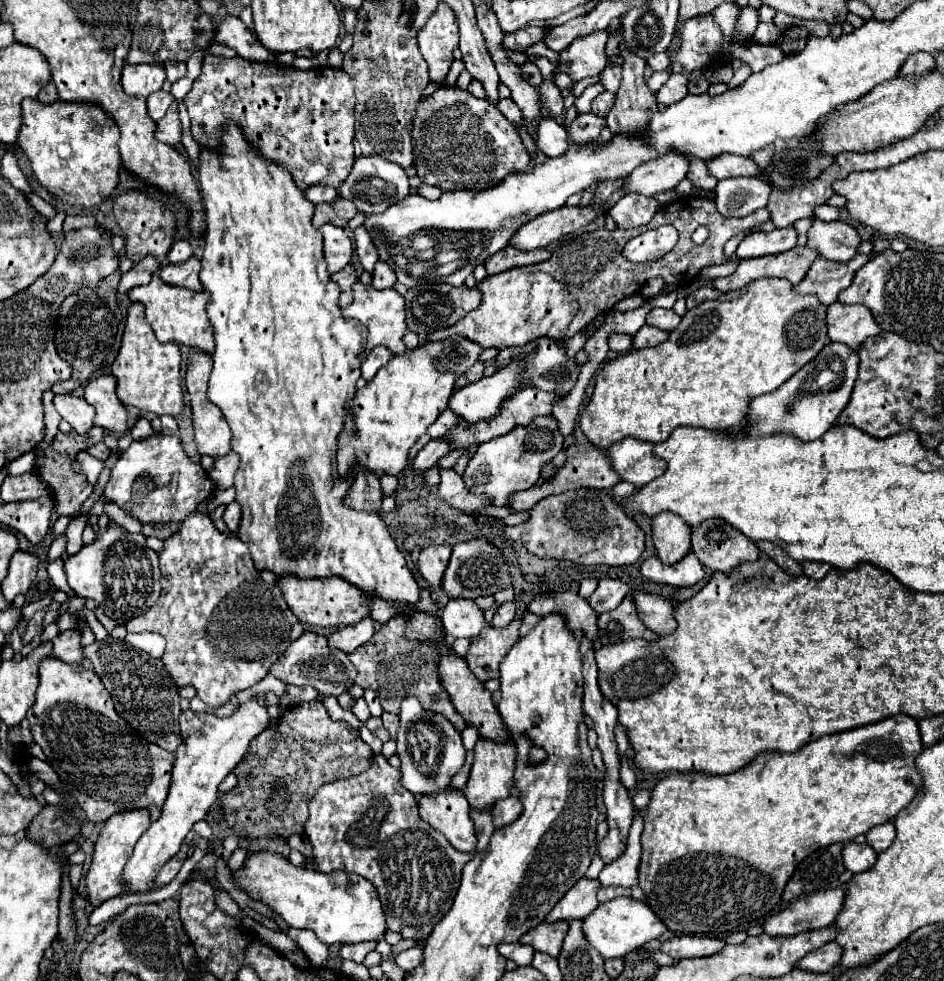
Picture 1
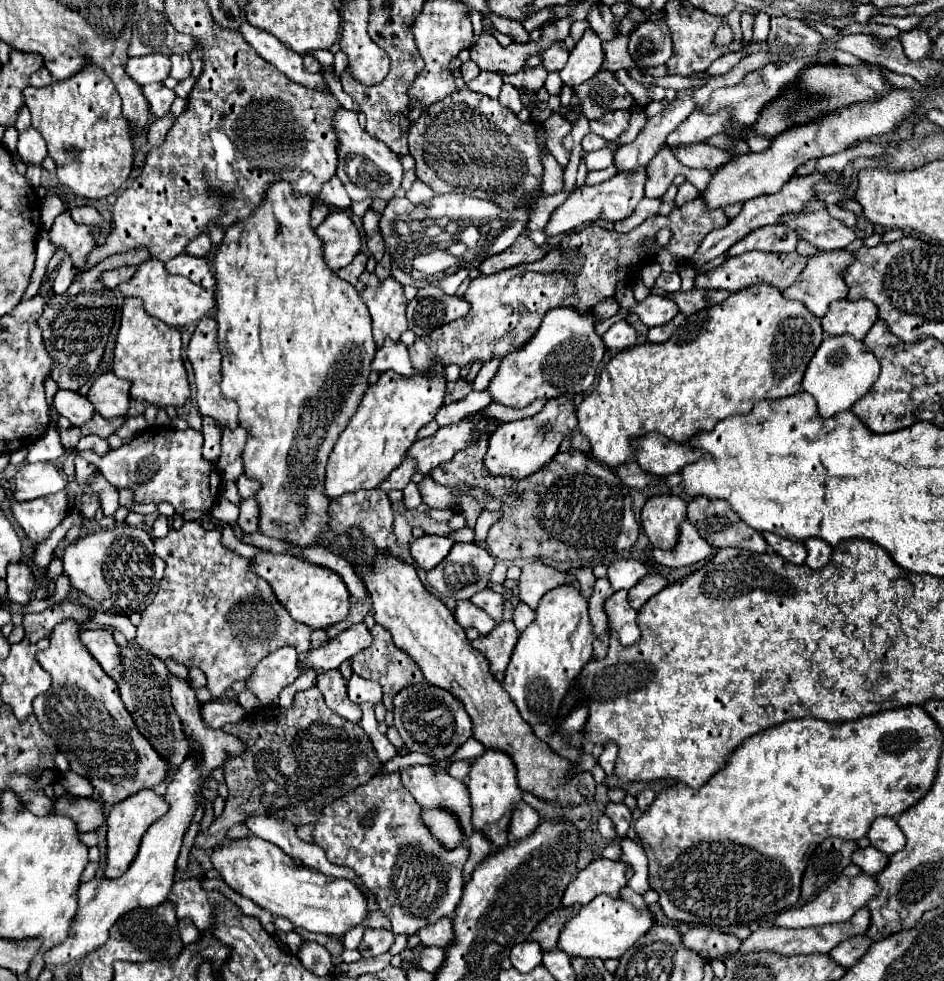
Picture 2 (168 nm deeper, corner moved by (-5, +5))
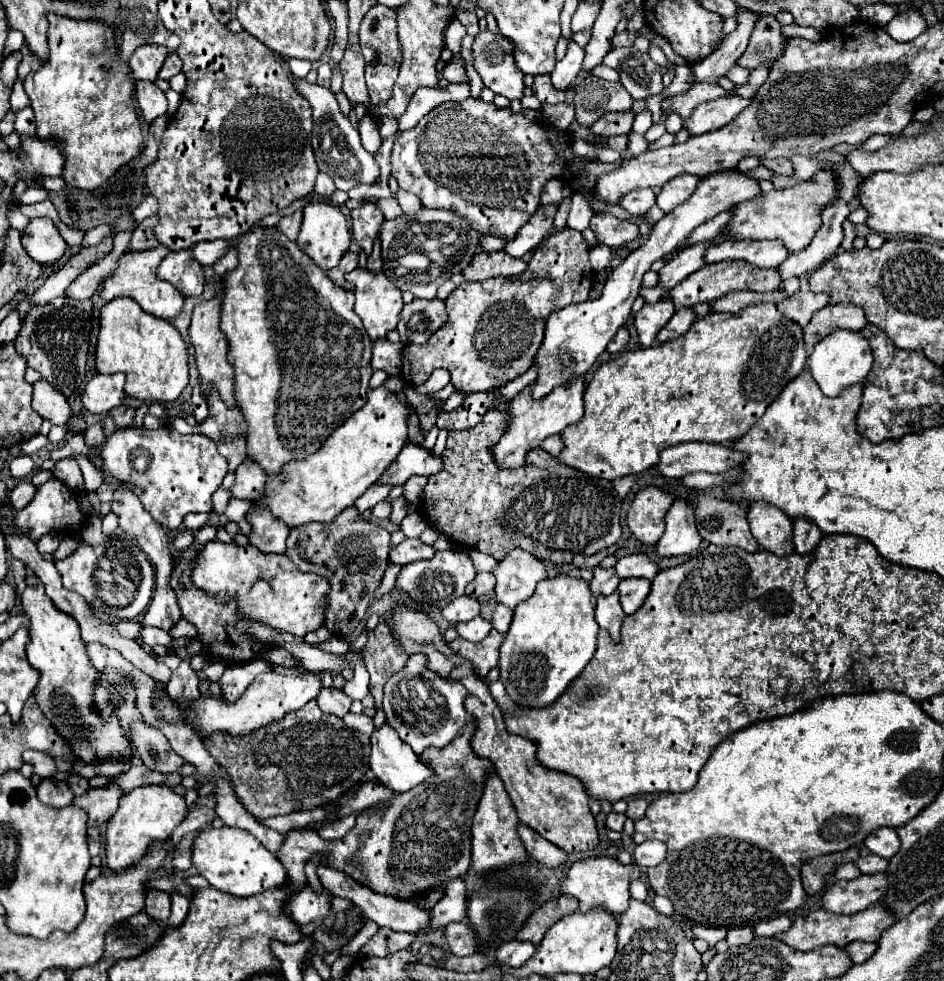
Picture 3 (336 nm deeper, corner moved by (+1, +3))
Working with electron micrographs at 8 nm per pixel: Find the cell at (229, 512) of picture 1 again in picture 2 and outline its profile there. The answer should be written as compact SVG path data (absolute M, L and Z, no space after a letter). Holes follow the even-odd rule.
M254 498L242 500L242 502L240 502L238 526L240 526L246 534L254 534L254 532L260 530L258 520L260 520L260 508L258 508L258 502L256 502Z

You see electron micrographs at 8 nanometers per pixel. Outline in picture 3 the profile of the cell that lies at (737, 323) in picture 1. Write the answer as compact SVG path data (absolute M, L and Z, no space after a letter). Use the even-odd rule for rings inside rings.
M772 302L750 304L750 306L742 308L736 314L732 314L732 312L712 312L708 316L704 316L704 318L698 318L684 336L678 336L678 338L674 338L670 342L656 344L656 346L650 346L650 348L636 348L636 350L620 352L614 358L610 358L606 364L602 364L594 372L594 378L592 378L590 386L584 390L584 416L582 416L582 420L578 424L574 424L574 426L568 426L562 432L566 448L560 452L558 460L562 460L564 464L570 464L572 468L578 468L578 470L582 470L582 472L586 472L590 476L614 480L614 478L628 476L628 474L640 474L642 470L646 470L650 466L656 466L658 464L658 454L666 446L676 446L680 442L696 442L696 440L700 440L700 442L722 442L722 444L726 444L730 440L736 440L738 436L748 432L748 428L780 396L784 386L788 382L792 382L796 376L802 374L802 370L806 366L806 358L808 358L808 352L806 352L802 328L794 320L788 320L786 316L782 316L778 312L776 304L772 304Z

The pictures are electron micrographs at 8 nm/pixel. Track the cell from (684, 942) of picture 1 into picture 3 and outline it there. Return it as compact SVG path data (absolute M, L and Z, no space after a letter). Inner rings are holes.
M750 926L730 928L730 930L728 930L728 936L726 936L726 942L728 942L728 946L744 946L744 944L748 944L752 938L754 938L754 934L752 934L752 928L750 928Z

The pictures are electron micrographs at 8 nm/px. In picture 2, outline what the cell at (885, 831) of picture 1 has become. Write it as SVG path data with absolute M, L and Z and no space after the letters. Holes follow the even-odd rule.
M876 818L870 826L868 838L876 850L880 850L888 856L900 852L906 844L906 836L902 834L902 830L898 828L894 818Z

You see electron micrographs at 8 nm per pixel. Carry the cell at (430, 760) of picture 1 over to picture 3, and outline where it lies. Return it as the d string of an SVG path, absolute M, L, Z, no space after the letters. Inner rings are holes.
M410 656L402 672L394 674L384 686L384 714L390 728L398 732L402 742L406 742L418 756L430 748L442 748L462 730L468 722L462 700L466 698L466 688L454 680L442 680L424 668L426 656Z

